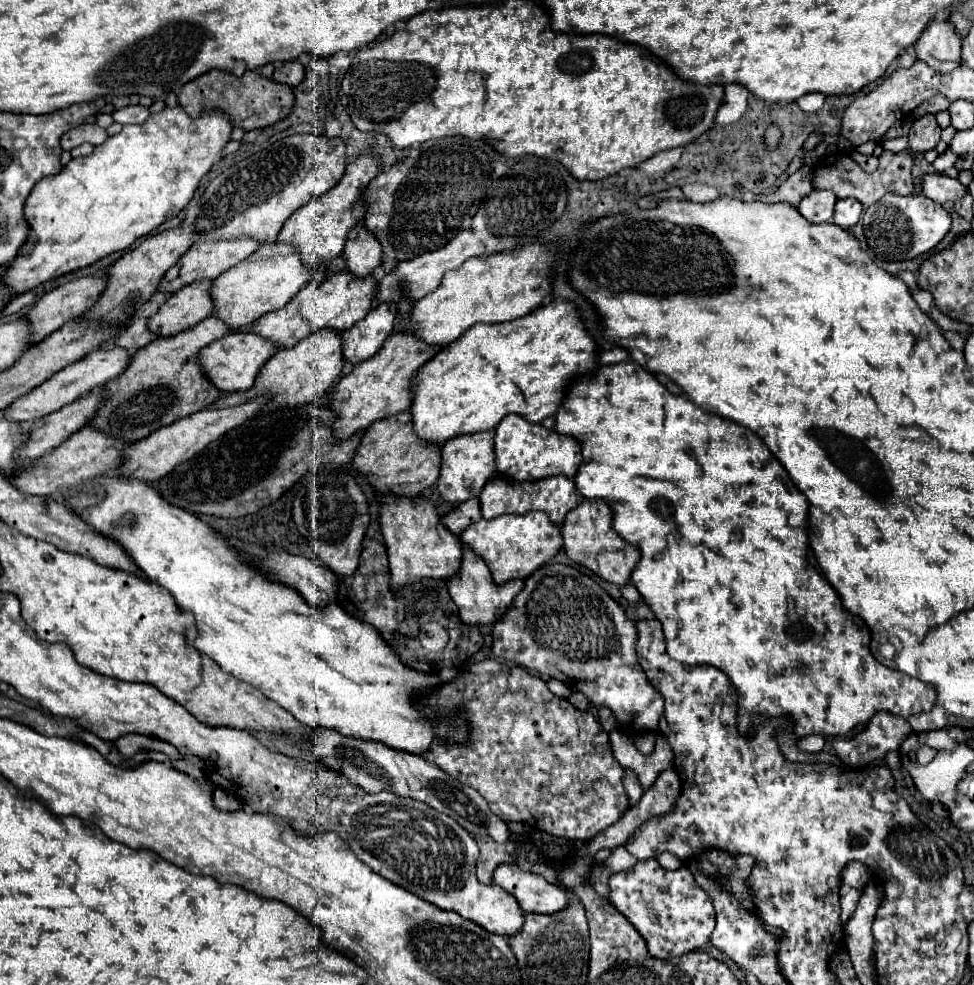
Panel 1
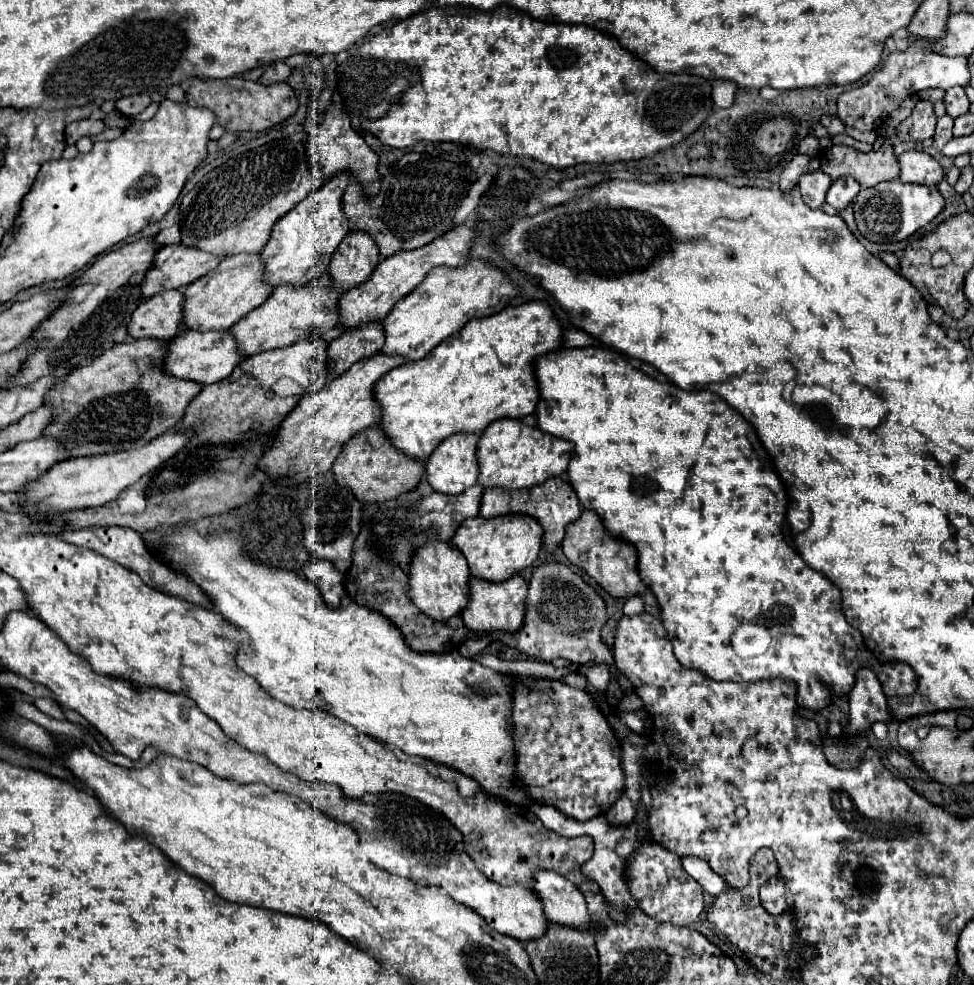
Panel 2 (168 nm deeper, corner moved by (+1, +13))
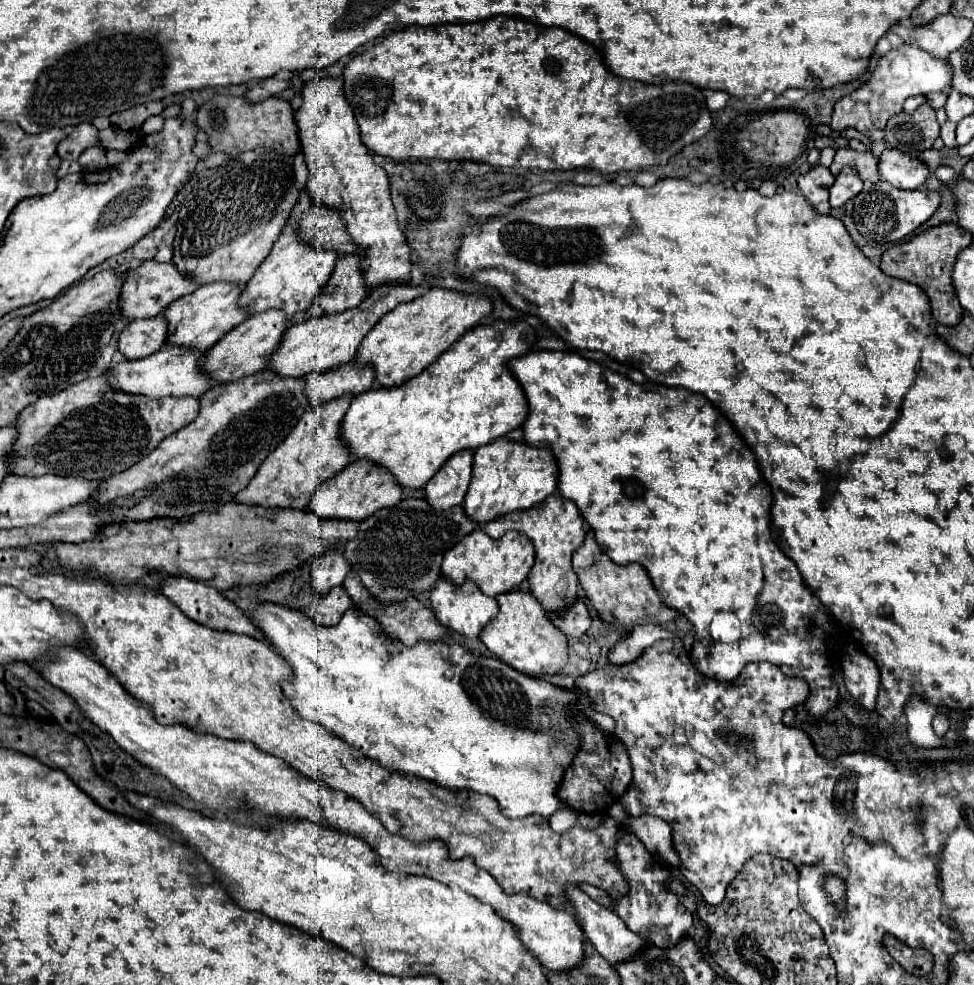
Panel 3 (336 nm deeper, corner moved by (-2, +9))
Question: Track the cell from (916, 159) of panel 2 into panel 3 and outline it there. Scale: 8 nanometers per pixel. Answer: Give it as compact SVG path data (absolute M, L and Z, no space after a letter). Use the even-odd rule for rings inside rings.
M886 149L878 157L878 173L884 181L898 189L918 189L928 177L928 169L922 161L898 149Z

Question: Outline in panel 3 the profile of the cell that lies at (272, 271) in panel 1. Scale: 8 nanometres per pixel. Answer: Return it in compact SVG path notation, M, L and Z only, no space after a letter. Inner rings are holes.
M214 283L214 285L202 285L194 293L170 303L168 309L162 313L168 323L166 343L208 351L216 341L220 341L228 331L232 331L236 325L240 325L248 317L238 307L240 293L242 293L242 289L236 285Z

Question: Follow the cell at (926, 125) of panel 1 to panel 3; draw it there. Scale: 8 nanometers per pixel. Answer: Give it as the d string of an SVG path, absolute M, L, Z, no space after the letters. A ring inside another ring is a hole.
M924 103L914 113L898 113L890 117L884 127L884 141L904 153L918 155L926 149L932 149L932 143L940 135L940 125L936 121L934 109Z

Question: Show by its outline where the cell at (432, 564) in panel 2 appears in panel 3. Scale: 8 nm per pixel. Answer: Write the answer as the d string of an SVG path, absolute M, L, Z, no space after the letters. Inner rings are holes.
M440 577L430 593L430 601L432 601L432 607L434 607L438 621L444 627L464 635L466 639L478 639L482 629L498 615L498 601L492 597L486 597L472 581L466 581L464 585L454 587L448 579Z

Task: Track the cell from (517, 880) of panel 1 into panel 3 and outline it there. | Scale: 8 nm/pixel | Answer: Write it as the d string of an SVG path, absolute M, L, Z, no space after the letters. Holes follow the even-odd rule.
M568 885L566 893L568 893L568 899L574 903L574 913L576 913L578 921L580 921L582 931L586 933L588 941L590 941L590 943L594 945L594 949L596 949L606 961L610 961L612 965L632 959L634 955L642 953L642 949L648 945L642 937L638 937L636 933L632 933L632 931L626 927L626 923L624 923L612 909L606 909L606 907L598 905L596 901L592 901L586 893L582 893L582 891L578 889L578 885Z

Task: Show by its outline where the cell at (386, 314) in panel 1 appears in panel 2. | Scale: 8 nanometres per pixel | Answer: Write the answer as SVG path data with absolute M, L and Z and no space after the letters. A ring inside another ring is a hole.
M381 321L361 325L359 329L345 329L329 343L329 371L341 375L355 361L375 355L385 345L385 331Z

